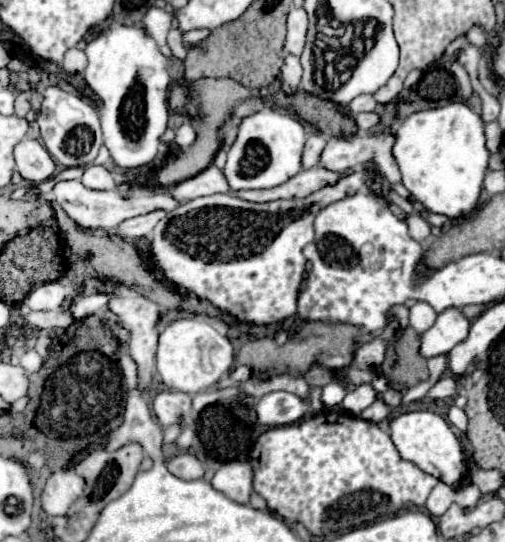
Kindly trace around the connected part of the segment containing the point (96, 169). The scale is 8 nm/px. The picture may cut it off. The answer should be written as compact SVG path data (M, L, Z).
M89 163L83 169L81 183L89 189L115 189L117 187L113 173L107 171L103 165L95 165L95 163Z

